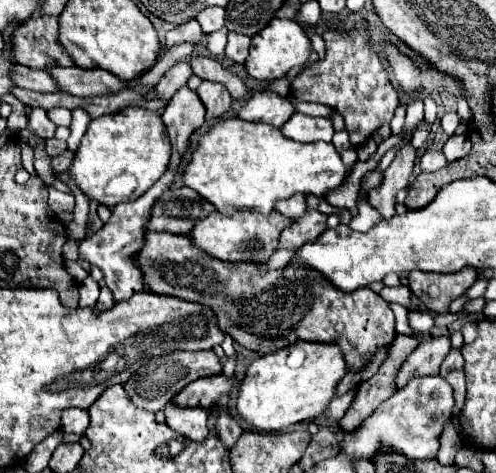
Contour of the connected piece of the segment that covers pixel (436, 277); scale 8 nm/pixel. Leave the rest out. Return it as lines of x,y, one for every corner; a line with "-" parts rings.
467,266
455,274
437,274
437,272
411,272
409,288
415,292
427,306
427,310
445,314
449,304
465,294
469,286
477,280
477,270

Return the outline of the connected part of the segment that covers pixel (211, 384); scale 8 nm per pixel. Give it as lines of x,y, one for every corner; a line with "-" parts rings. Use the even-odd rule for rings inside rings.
223,374
199,378
195,382
187,384
169,404
177,406
177,408
205,408
205,410
209,410
221,394
231,392
231,384
233,384
233,380
225,378

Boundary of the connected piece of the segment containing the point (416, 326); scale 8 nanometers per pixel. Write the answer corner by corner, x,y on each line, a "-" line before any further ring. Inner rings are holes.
409,312
409,326
415,332
429,332
433,328
433,316
427,312

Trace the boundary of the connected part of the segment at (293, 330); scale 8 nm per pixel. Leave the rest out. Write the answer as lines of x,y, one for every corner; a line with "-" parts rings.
145,232
143,248
133,256
133,260
143,272
143,284
147,286
147,290
155,294
177,296
189,302
207,304
217,314
219,328
231,334
235,342
239,342
243,348
257,350
259,354
277,352
285,346
295,344
297,340
327,342
341,346
347,362
347,372
361,372
367,366
371,354
379,348
389,346
397,336
393,310
379,294
375,294
371,288
359,288
353,294
339,292
333,284
323,280
319,272
309,268
303,270
289,264
283,270
259,274
257,264
235,264
207,256
205,252
191,246
187,236
175,236
167,232

